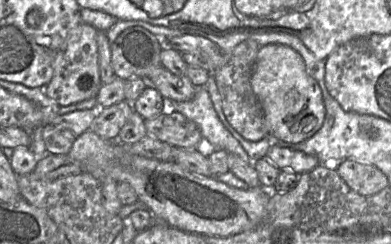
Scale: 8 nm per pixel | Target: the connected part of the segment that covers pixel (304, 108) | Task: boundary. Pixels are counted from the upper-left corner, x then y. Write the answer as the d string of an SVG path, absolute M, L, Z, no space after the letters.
M282 44L260 47L254 64L251 87L262 108L272 140L301 143L322 127L325 105L317 81L309 75L298 52Z

